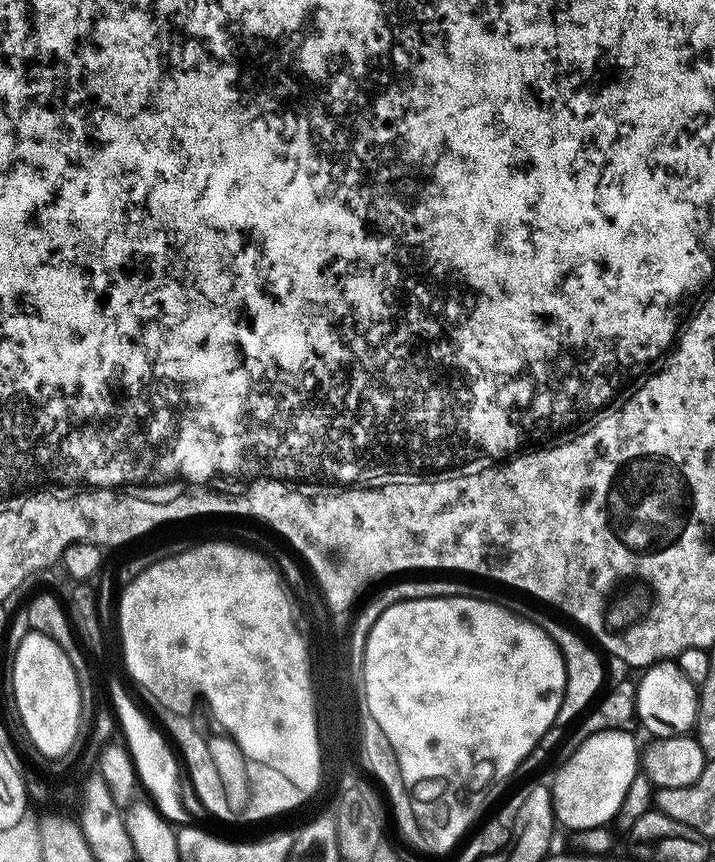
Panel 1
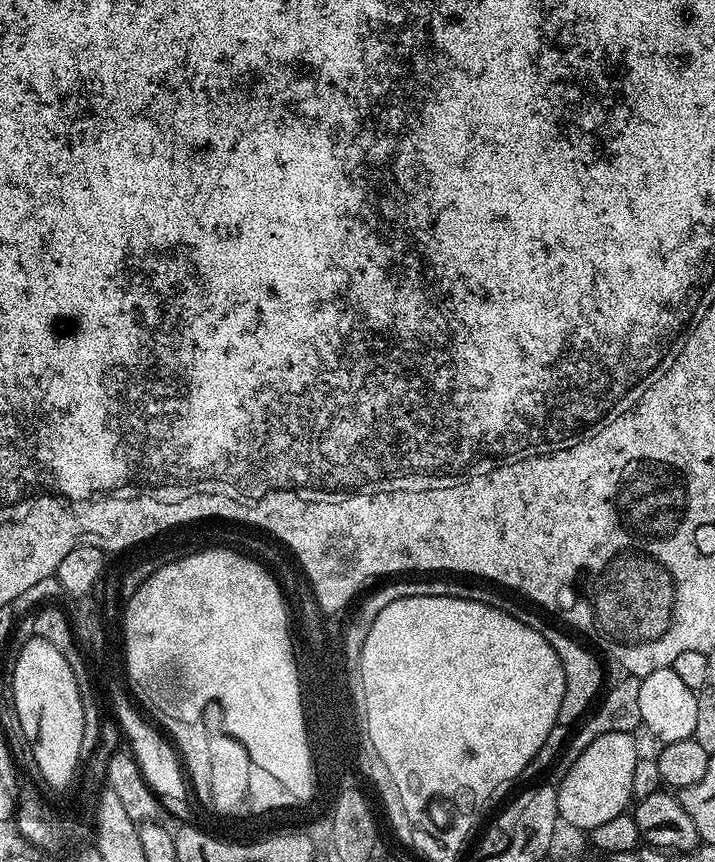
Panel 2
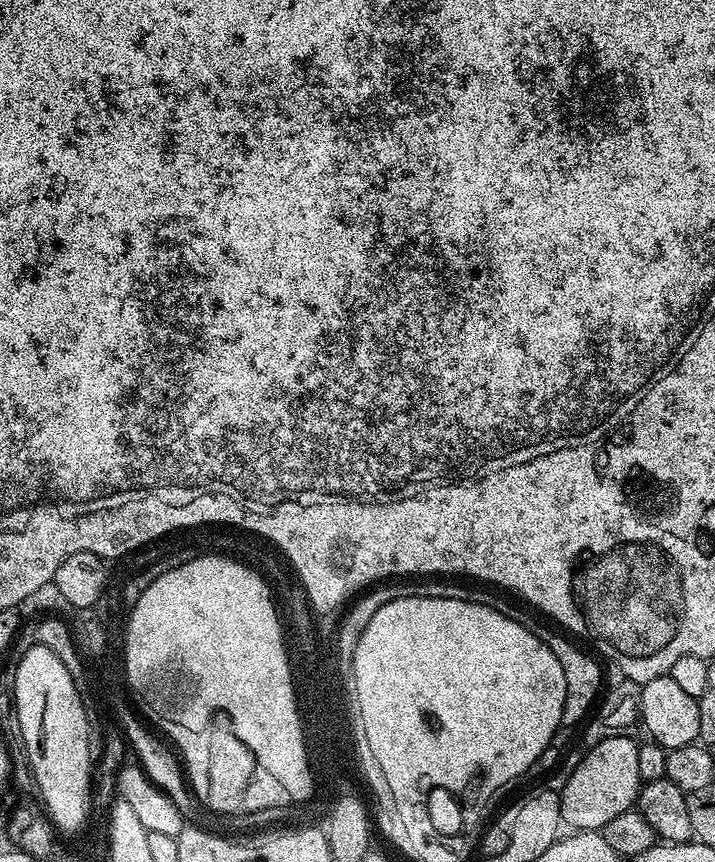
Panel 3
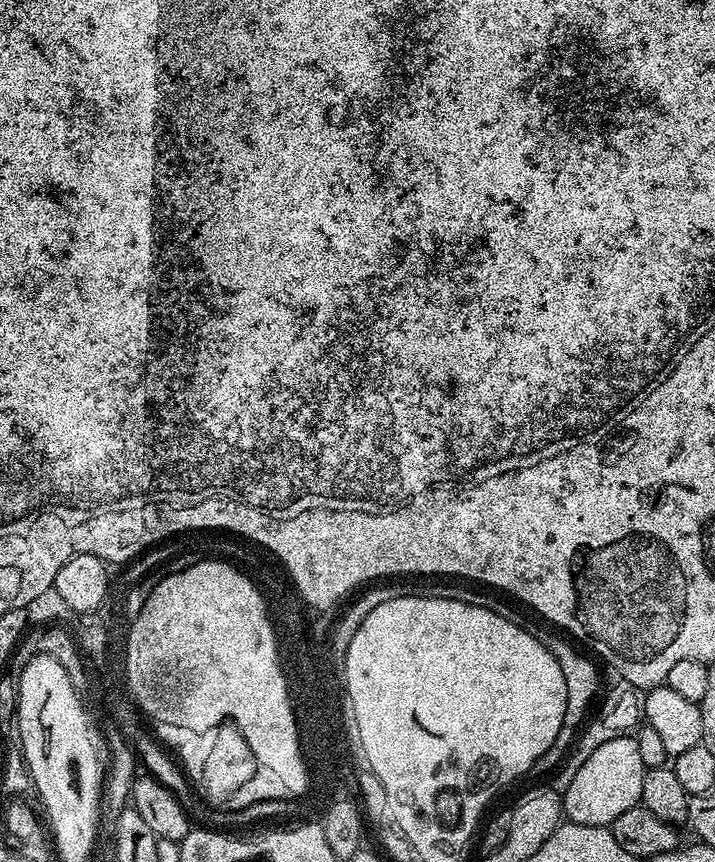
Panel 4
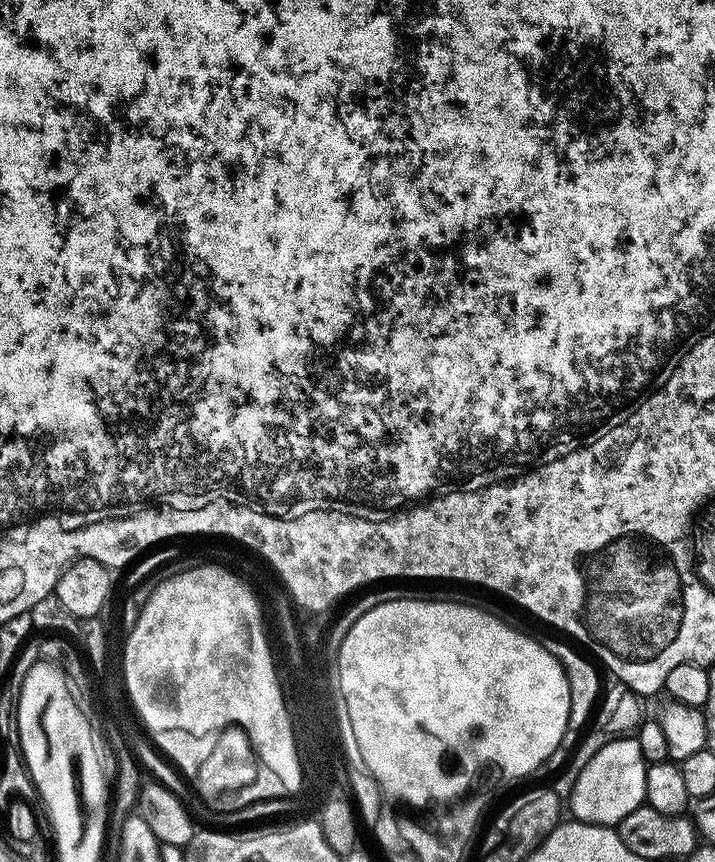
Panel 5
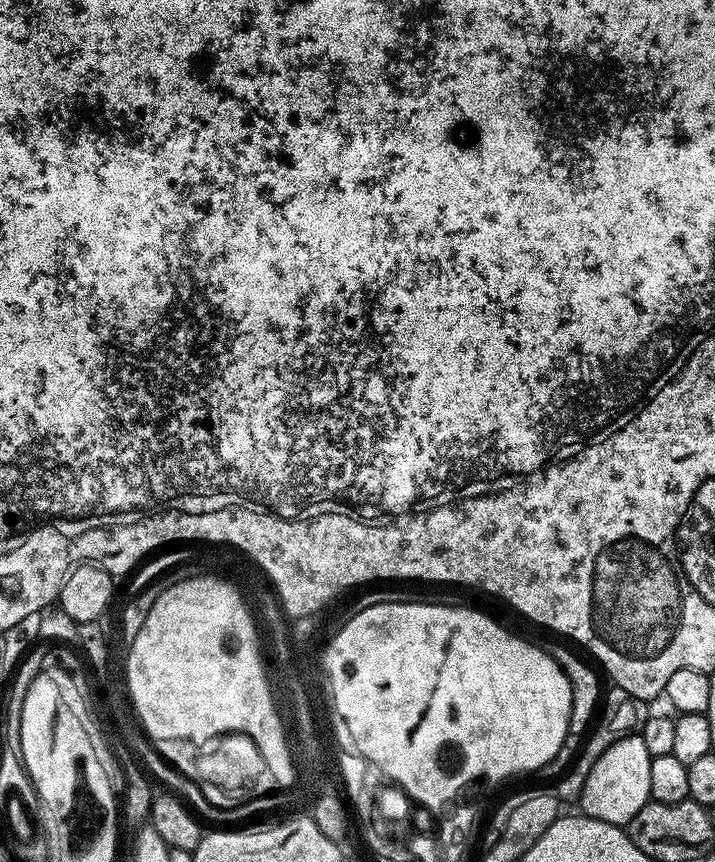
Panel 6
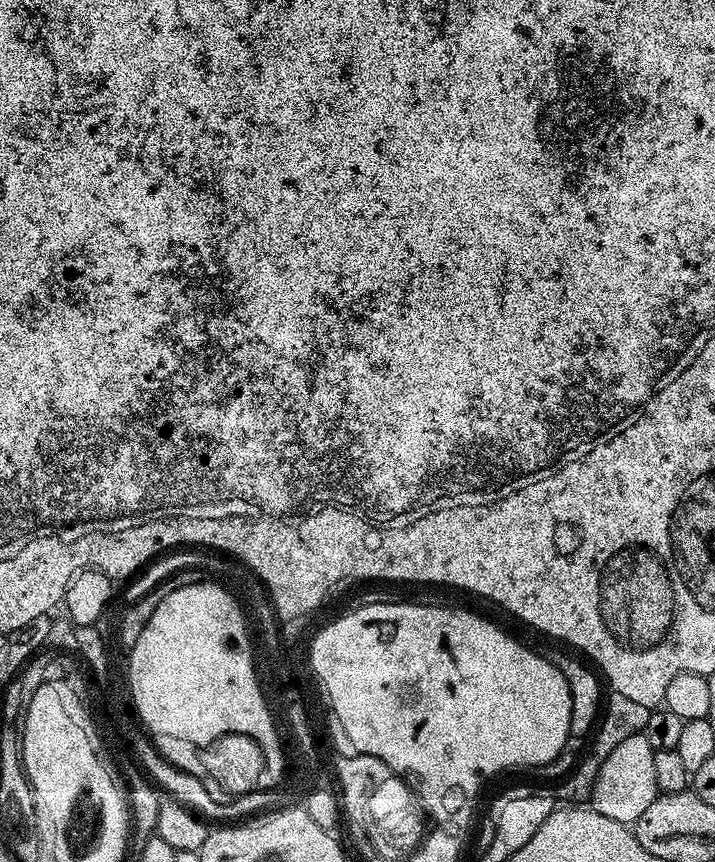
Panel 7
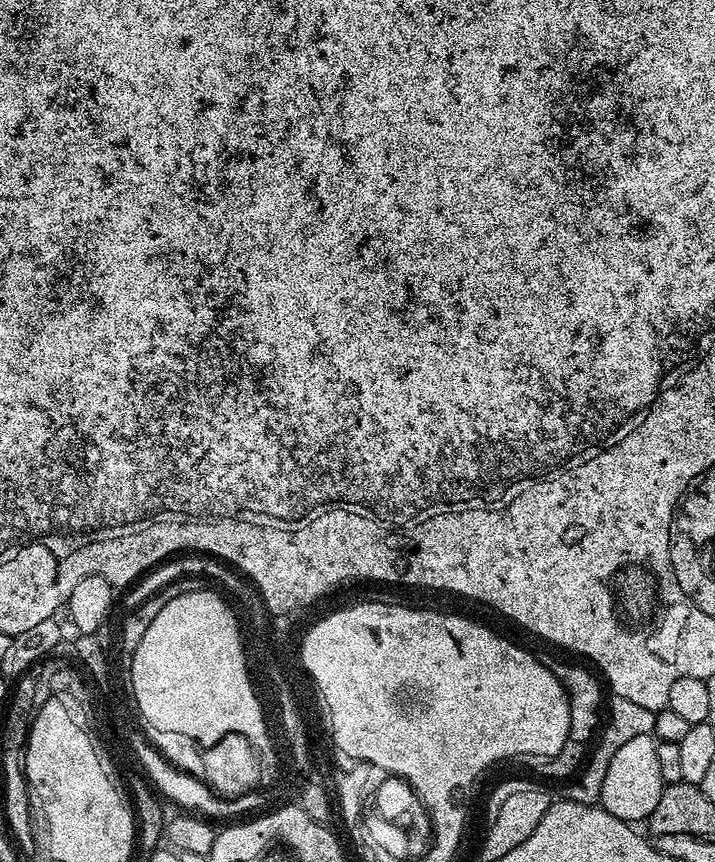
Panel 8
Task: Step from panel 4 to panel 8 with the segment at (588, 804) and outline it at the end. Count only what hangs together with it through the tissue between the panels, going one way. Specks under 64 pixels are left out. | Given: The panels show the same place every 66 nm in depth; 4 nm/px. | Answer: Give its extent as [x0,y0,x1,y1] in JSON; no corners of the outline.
[599,734,666,822]

